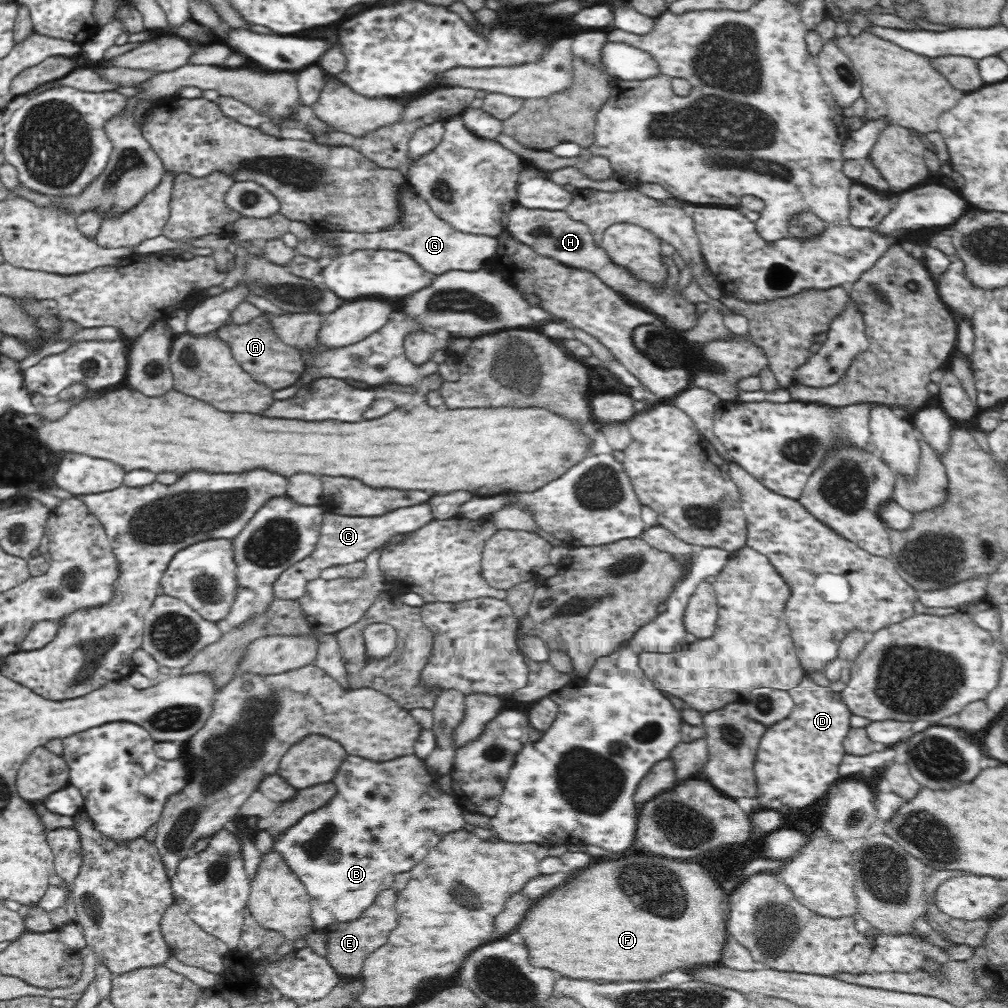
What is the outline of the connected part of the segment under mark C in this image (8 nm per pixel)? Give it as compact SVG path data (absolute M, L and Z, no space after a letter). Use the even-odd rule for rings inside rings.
M418 504L410 508L398 508L382 516L342 516L337 512L326 512L320 525L320 536L310 556L290 565L273 584L276 599L299 600L306 592L305 586L321 576L325 568L366 561L367 556L376 548L384 548L396 535L406 535L422 528L432 520L428 504Z

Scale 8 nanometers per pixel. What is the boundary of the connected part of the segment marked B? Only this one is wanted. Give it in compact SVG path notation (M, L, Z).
M347 754L344 760L342 772L331 780L336 785L336 794L326 806L306 813L275 840L273 847L306 887L316 929L356 920L374 904L380 892L393 888L394 877L414 869L446 833L463 830L466 823L466 812L455 795L441 789L441 776L431 774L424 759L408 755L381 763Z

